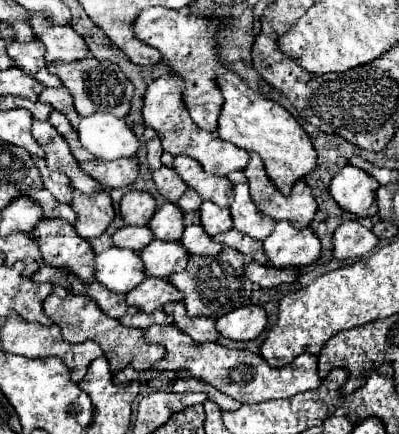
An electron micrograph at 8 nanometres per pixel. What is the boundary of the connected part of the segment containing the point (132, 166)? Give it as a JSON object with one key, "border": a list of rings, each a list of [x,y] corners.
{"border":[[[135,156],[133,158],[119,158],[113,162],[93,160],[93,162],[81,164],[81,168],[89,176],[93,176],[105,190],[129,186],[135,182],[135,178],[139,174],[139,162]]]}

